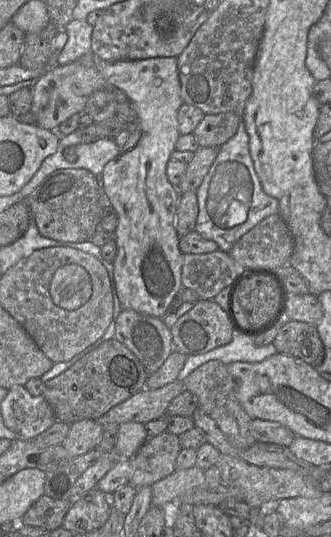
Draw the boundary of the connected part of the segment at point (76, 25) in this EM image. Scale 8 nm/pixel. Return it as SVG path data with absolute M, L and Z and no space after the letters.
M71 20L64 28L68 40L60 53L57 64L67 65L91 52L93 26L85 20Z

